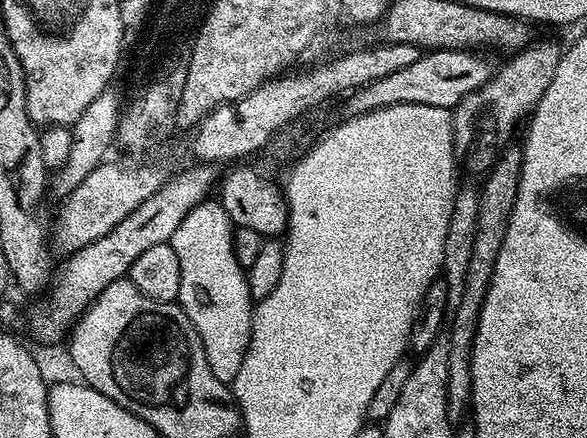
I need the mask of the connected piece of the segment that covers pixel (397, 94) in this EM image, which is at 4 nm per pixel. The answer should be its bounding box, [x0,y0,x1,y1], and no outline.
[343,49,494,116]

